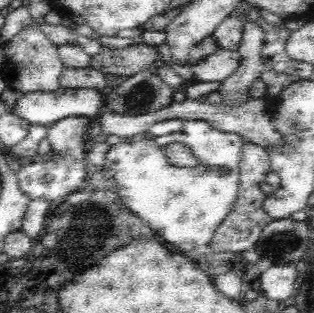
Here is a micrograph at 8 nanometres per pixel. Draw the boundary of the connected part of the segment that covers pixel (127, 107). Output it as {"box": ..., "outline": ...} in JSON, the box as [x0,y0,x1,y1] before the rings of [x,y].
{"box":[105,69,175,115],"outline":[[[149,69],[128,77],[115,87],[106,98],[105,107],[118,114],[143,115],[148,111],[167,109],[173,103],[174,92],[175,89]]]}

